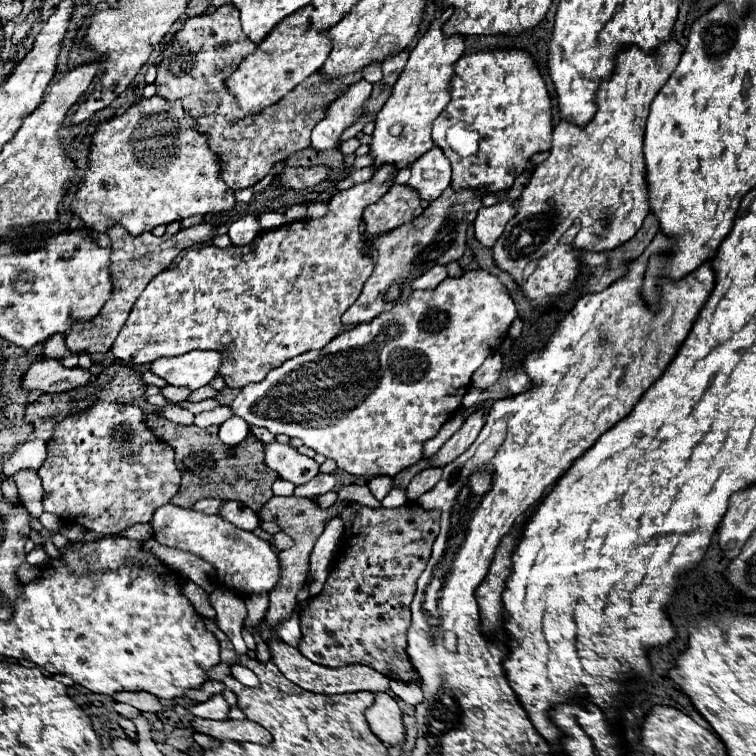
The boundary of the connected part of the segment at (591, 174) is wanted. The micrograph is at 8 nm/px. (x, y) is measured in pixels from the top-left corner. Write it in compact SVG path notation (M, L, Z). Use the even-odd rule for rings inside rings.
M676 38L672 42L662 44L654 54L646 54L636 46L630 46L628 50L618 54L616 70L612 78L600 84L596 96L598 112L584 130L564 120L560 120L560 124L554 127L552 121L550 148L544 150L550 151L550 156L532 174L528 186L522 192L522 198L516 204L518 214L514 216L512 222L508 222L508 228L504 228L504 234L492 246L494 264L516 280L522 294L528 298L528 302L534 308L552 306L576 286L574 282L580 274L582 250L592 250L592 252L614 250L624 242L628 242L640 230L644 218L650 212L648 198L646 198L648 196L646 164L642 156L644 126L654 96L666 84L678 60L680 60L680 44L676 42ZM528 262L536 262L536 270L528 278L522 278Z

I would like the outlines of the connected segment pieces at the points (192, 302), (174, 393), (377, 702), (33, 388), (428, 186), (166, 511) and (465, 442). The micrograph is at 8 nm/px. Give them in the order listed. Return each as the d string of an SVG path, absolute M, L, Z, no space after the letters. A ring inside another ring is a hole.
M392 166L388 168L378 168L378 172L368 180L368 182L360 183L352 188L346 190L346 192L338 192L334 194L334 198L330 200L330 208L328 208L328 214L318 218L318 220L310 220L310 218L304 218L304 220L298 220L298 222L290 222L290 224L284 224L276 230L270 230L270 232L260 232L250 244L244 244L244 246L230 246L230 248L216 248L216 246L200 246L200 248L190 248L184 258L180 260L180 264L172 270L164 270L160 272L156 278L152 278L152 282L144 288L144 292L138 296L126 324L122 326L116 342L112 344L112 352L118 360L126 362L126 364L152 364L154 360L162 358L162 356L180 356L180 354L186 354L190 350L216 350L222 354L222 364L220 364L220 378L226 382L228 388L244 388L246 384L252 384L252 382L260 382L264 380L264 376L274 370L276 366L282 366L286 360L298 356L298 354L304 354L308 350L320 350L324 348L336 334L340 334L342 330L342 322L340 322L340 316L356 302L358 294L362 292L362 286L364 282L368 280L368 276L372 274L372 268L374 268L374 260L370 254L364 254L364 240L358 227L362 221L362 215L364 209L375 202L377 202L392 186L392 180L394 180L394 174L392 174Z
M164 386L162 388L162 396L172 404L178 404L178 402L184 402L188 398L188 388L176 388L176 386Z
M376 694L374 702L364 712L370 730L390 746L404 744L404 724L396 700L388 694Z
M40 358L22 378L22 390L26 394L60 394L86 386L90 372L82 368L64 368L58 360Z
M432 148L424 156L420 156L412 166L412 176L408 180L408 186L418 192L418 198L422 202L436 200L450 184L450 164L448 158L438 150Z
M168 502L154 512L154 518L150 524L154 528L154 538L160 544L188 550L208 560L210 564L214 564L218 572L218 584L222 582L224 588L230 588L240 596L268 592L276 586L280 578L280 562L272 546L266 540L258 538L254 532L228 524L222 516L202 514L192 508L180 508Z
M482 410L472 412L472 414L466 418L466 422L462 424L462 428L436 452L436 456L430 458L430 464L442 468L442 466L446 466L448 462L452 462L454 458L458 458L458 456L460 456L464 450L468 450L470 444L476 440L476 436L480 434L482 426L484 426L484 414L482 414Z

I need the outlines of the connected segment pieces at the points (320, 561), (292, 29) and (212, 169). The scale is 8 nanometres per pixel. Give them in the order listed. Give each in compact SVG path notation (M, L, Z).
M336 516L326 524L324 532L316 540L316 544L312 548L312 554L310 554L310 570L308 570L308 580L306 580L310 598L314 598L322 592L324 582L330 574L336 550L340 546L342 534L344 534L344 526L340 524L340 518Z
M312 1L300 12L284 18L266 36L266 40L246 56L238 70L234 70L226 78L226 88L234 94L240 108L246 114L258 114L264 108L276 104L282 100L292 88L296 88L300 82L304 82L312 72L320 70L320 64L324 64L324 56L328 56L328 34L304 34L310 31L310 16L314 14Z
M152 96L148 100L142 98L124 114L100 122L92 136L88 168L70 206L72 212L78 214L86 228L94 232L106 232L120 224L132 236L140 236L160 224L184 220L192 214L230 210L234 206L234 192L220 180L220 164L208 148L208 138L196 132L192 124L192 118L182 110L182 106L170 104L160 96Z

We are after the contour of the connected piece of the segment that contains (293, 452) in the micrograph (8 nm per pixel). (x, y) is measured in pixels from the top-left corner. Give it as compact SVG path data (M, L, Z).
M274 442L274 444L266 444L264 452L266 452L264 458L266 466L278 472L282 480L288 480L296 486L310 482L318 474L318 464L312 458L298 454L298 450L292 446Z

